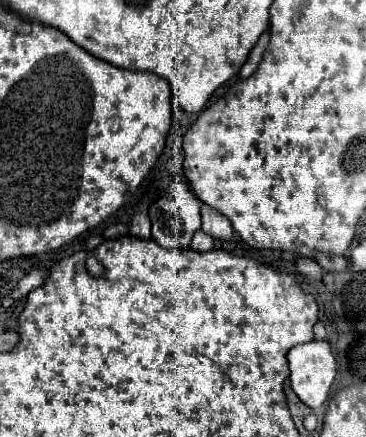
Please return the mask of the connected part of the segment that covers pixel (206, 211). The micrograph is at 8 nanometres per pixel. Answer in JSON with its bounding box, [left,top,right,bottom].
[202,206,234,240]

